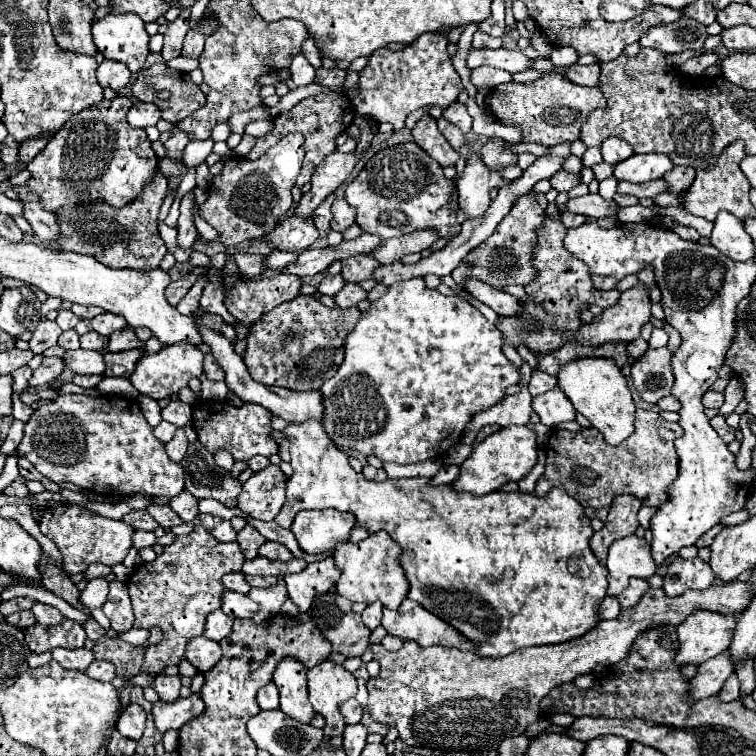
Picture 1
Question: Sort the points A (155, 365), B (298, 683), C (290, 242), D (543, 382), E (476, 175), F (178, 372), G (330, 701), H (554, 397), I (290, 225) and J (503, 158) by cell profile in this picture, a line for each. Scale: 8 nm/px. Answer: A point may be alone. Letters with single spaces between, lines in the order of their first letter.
A F
B
C I
D
E
G
H
J

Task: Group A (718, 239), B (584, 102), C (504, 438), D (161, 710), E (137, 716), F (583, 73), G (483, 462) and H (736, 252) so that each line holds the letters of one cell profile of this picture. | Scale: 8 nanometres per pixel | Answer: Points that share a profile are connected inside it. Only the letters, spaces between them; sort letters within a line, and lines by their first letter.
A H
B
C G
D
E
F

